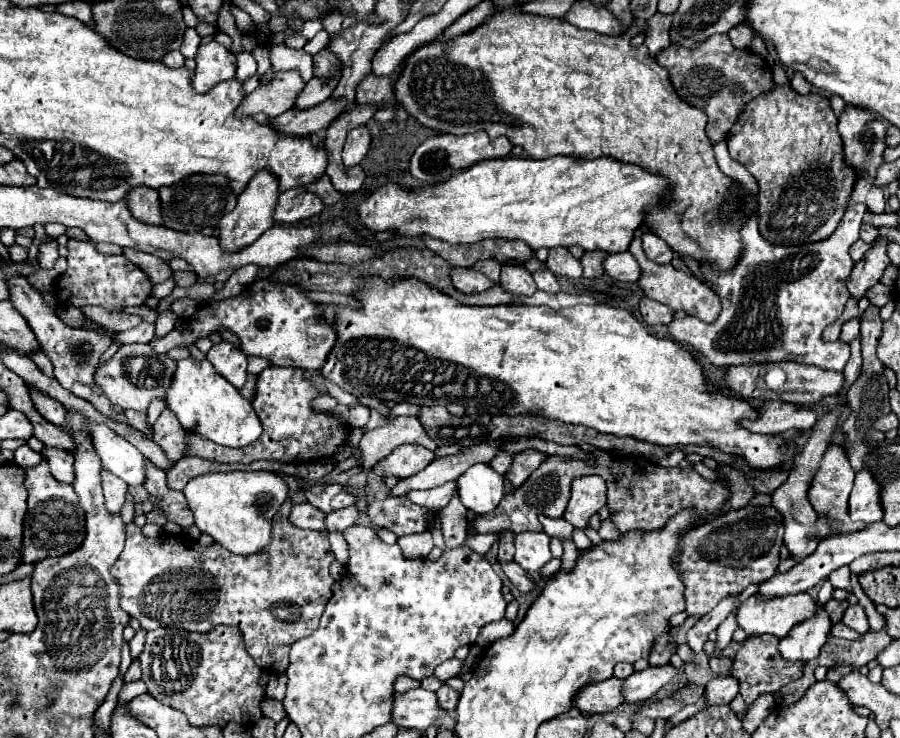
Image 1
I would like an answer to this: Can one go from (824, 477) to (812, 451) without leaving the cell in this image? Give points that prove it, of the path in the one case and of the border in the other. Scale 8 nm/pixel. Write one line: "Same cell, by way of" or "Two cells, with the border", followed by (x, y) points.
Two cells, with the border (818, 515), (813, 505), (809, 502), (807, 492), (811, 480), (819, 467), (821, 458), (827, 446), (831, 443)

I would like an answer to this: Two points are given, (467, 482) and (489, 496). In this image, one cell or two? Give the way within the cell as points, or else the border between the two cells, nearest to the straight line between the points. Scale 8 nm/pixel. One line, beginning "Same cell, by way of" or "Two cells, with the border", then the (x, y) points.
Same cell, by way of (478, 491)

